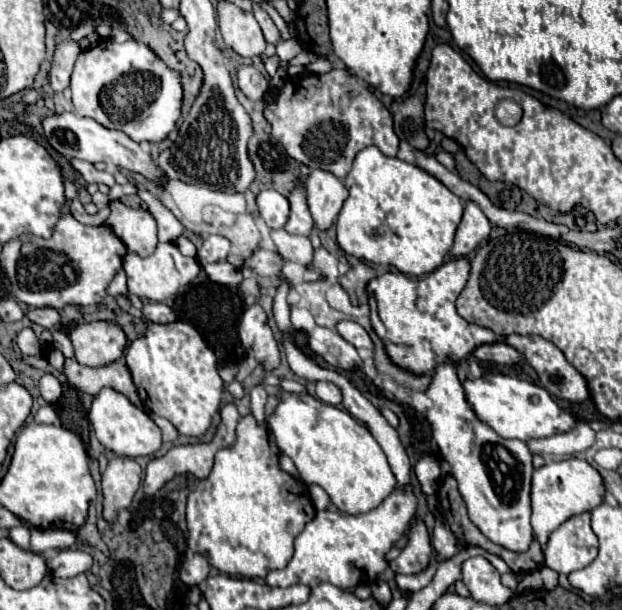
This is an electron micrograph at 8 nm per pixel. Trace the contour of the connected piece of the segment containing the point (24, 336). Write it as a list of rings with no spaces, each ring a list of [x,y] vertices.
[[[25,326],[25,328],[19,332],[19,336],[17,336],[17,346],[19,346],[19,350],[21,350],[23,354],[29,354],[29,356],[37,356],[37,354],[41,354],[41,350],[43,350],[39,338],[35,336],[35,332],[33,332],[29,326]]]

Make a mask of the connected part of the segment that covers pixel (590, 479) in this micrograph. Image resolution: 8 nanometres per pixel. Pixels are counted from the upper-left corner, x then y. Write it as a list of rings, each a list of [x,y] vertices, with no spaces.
[[[571,458],[563,462],[547,462],[539,470],[535,470],[531,480],[531,526],[533,534],[541,542],[541,548],[545,548],[549,534],[555,528],[559,528],[567,518],[581,514],[585,510],[593,510],[601,502],[603,502],[601,476],[585,460]]]

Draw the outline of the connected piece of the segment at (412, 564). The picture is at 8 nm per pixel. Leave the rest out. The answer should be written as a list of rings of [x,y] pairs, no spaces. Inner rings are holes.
[[[415,516],[415,524],[409,528],[407,544],[401,550],[401,554],[389,564],[393,572],[397,574],[417,574],[431,562],[431,542],[425,528],[425,522]]]

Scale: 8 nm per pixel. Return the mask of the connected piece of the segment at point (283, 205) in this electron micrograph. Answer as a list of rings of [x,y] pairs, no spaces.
[[[261,190],[257,194],[257,206],[263,222],[269,228],[283,228],[289,218],[289,202],[277,190]]]

